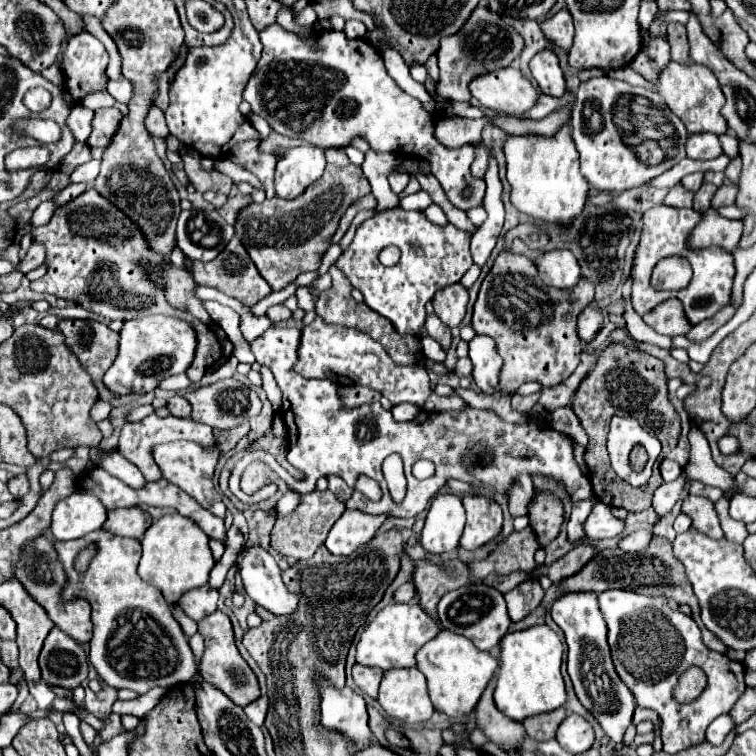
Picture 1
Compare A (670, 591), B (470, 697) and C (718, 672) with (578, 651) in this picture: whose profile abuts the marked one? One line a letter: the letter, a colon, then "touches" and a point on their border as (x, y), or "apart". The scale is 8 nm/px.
A: touches (579, 591)
B: apart
C: touches (609, 651)

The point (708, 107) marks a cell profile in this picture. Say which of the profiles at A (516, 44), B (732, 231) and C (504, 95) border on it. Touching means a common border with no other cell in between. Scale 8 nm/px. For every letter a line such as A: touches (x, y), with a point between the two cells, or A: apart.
A: apart
B: apart
C: apart

